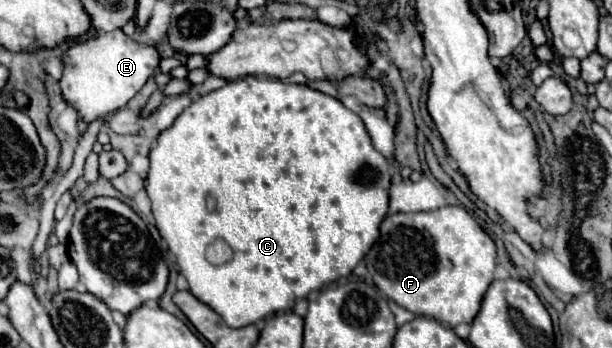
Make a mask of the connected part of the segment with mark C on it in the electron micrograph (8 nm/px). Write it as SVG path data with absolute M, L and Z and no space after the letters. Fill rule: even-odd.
M247 76L247 78L235 80L235 82L227 82L223 88L217 88L209 94L199 96L197 100L191 102L191 106L187 106L177 116L177 120L173 122L171 128L167 128L159 134L157 146L149 152L149 160L151 160L151 166L149 166L149 172L145 178L145 190L151 200L151 212L155 218L155 226L159 230L161 238L169 244L169 250L175 254L181 274L189 282L189 292L197 300L201 300L203 304L213 308L223 318L223 322L231 328L243 328L243 326L255 324L257 320L273 314L273 312L291 310L293 302L297 298L305 298L309 292L319 290L321 286L325 286L341 276L349 276L351 270L367 254L371 244L379 238L379 224L385 218L387 206L389 206L389 186L391 186L389 164L387 164L385 156L373 148L373 144L369 146L369 134L363 126L363 120L355 112L345 108L337 98L331 98L309 86L281 82L277 78ZM209 194L213 198L217 198L219 210L211 212L205 206L205 198ZM221 232L223 232L223 240L229 242L235 256L227 264L213 266L205 260L205 248L215 238L219 238Z

